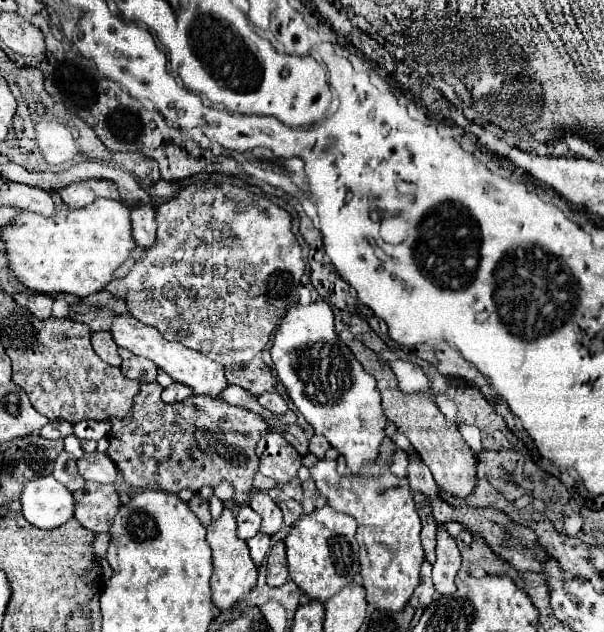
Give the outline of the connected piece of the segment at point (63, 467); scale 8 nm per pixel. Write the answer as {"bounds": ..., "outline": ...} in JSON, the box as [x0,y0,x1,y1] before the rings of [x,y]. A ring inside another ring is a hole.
{"bounds":[52,451,84,491],"outline":[[[62,451],[54,463],[54,471],[52,475],[62,483],[66,485],[70,491],[78,491],[82,485],[84,485],[84,477],[78,473],[78,467],[76,467],[76,459]]]}

